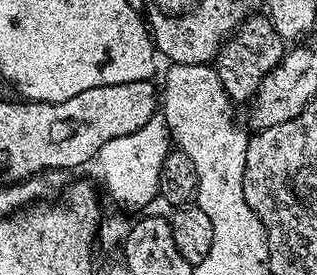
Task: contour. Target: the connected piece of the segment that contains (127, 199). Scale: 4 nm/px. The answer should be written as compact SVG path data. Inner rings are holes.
M161 117L151 118L143 129L135 129L135 133L127 133L127 137L107 141L95 160L95 167L101 170L106 193L121 207L145 208L158 195L159 169L163 169L163 157L167 157L170 150L170 131Z

